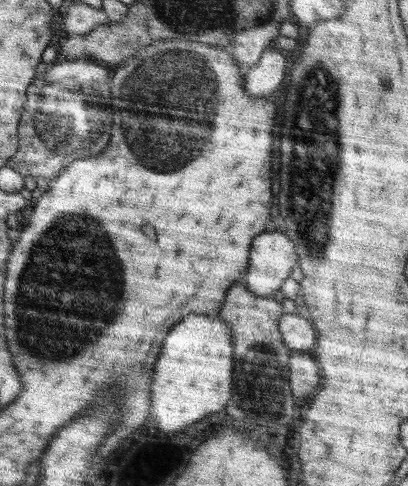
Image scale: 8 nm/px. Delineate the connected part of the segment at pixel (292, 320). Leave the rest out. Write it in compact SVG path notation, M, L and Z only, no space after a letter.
M297 313L283 314L279 319L279 330L292 351L306 351L316 343L316 333L312 325Z

